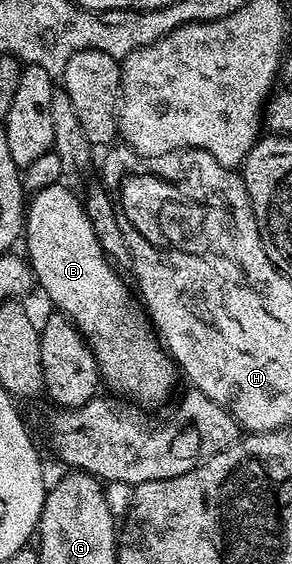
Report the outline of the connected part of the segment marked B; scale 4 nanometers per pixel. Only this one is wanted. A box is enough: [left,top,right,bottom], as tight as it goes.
[22,184,178,408]

